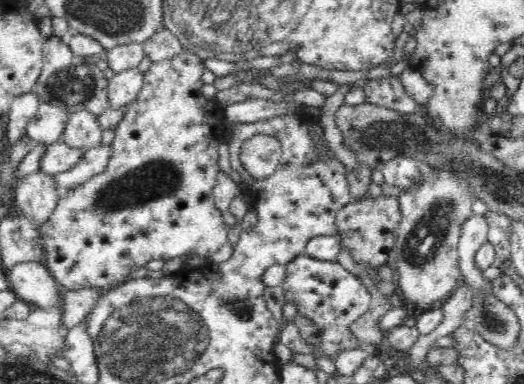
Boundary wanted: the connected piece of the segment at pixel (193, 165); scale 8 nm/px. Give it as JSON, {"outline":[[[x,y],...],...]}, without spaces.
{"outline":[[[190,51],[179,54],[177,58],[161,64],[152,64],[147,72],[144,72],[144,83],[137,98],[131,102],[124,119],[114,131],[114,139],[110,145],[111,158],[107,168],[90,181],[85,182],[80,187],[69,189],[60,195],[59,202],[49,220],[40,226],[41,240],[46,250],[46,259],[43,264],[49,269],[51,276],[68,288],[77,290],[79,288],[97,288],[101,292],[108,291],[133,278],[132,272],[137,268],[146,267],[153,260],[170,261],[176,257],[197,256],[211,258],[221,250],[222,246],[228,243],[227,227],[223,225],[221,211],[215,206],[213,189],[217,184],[217,177],[220,175],[219,169],[219,145],[223,143],[222,133],[225,124],[224,110],[221,104],[213,98],[209,100],[201,93],[203,81],[201,74],[204,60],[196,58]]]}

